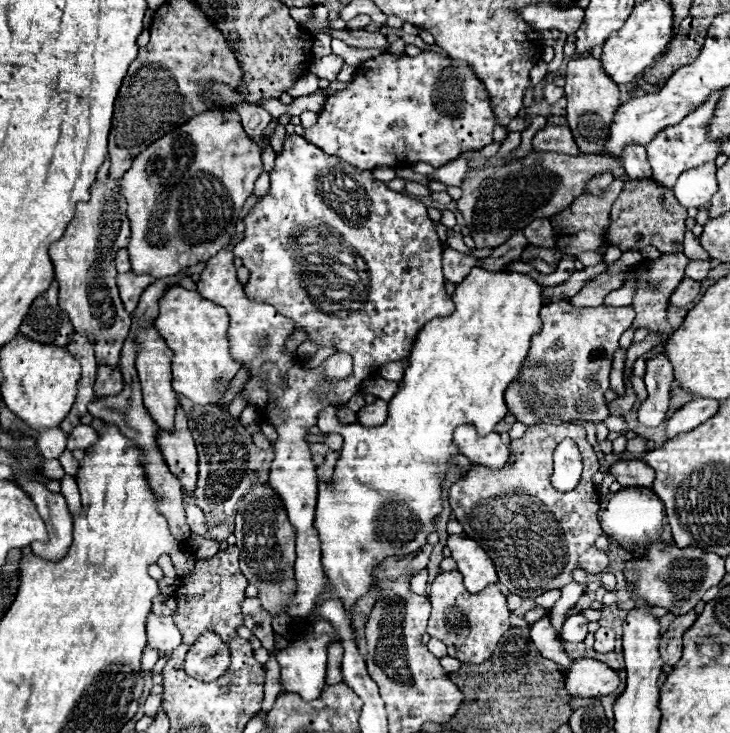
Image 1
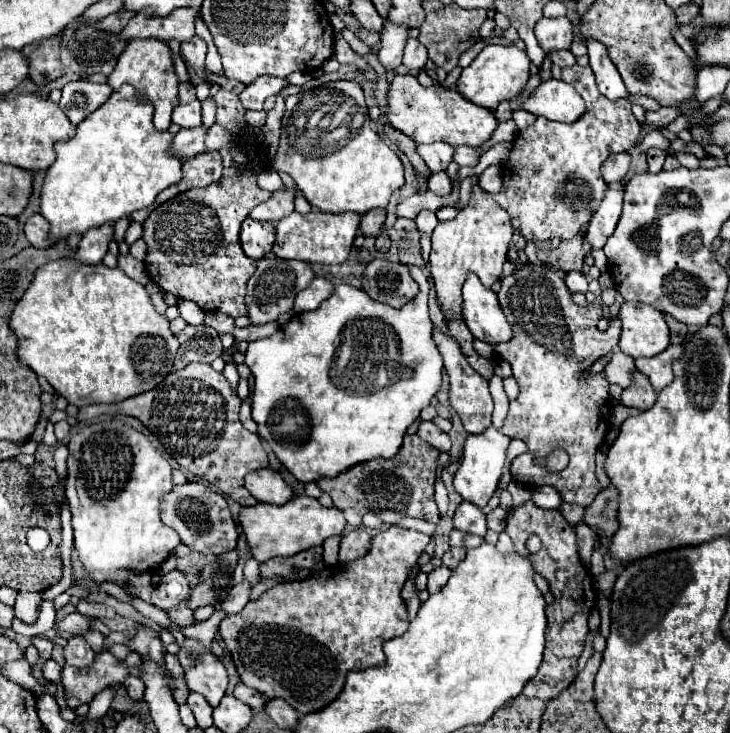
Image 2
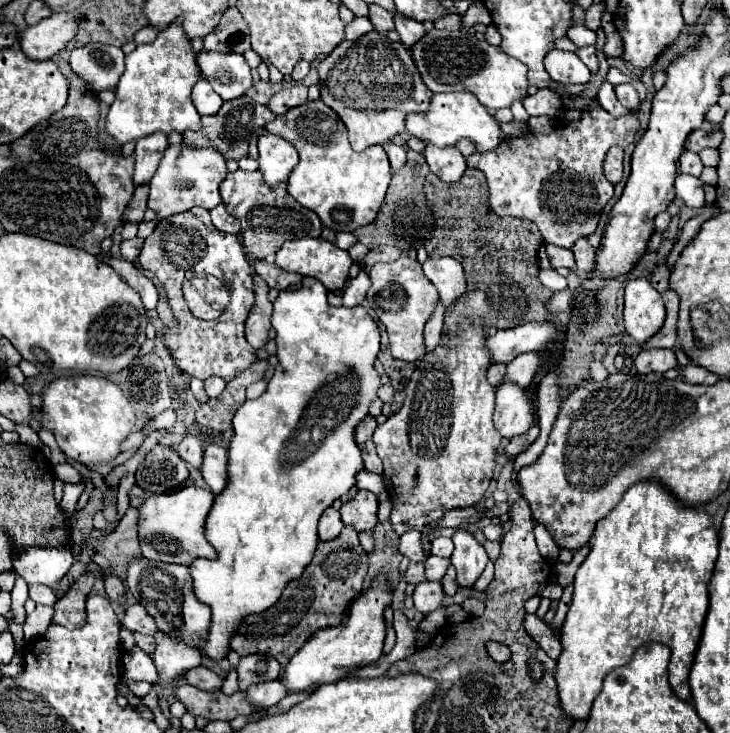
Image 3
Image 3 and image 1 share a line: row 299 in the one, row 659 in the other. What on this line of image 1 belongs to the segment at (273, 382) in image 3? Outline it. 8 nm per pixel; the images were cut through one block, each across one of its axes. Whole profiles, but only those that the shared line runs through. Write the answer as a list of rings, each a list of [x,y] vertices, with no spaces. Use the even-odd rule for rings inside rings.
[[[316,618],[312,620],[302,620],[302,630],[296,636],[296,642],[286,646],[276,654],[276,660],[280,662],[282,668],[282,682],[288,692],[300,694],[304,700],[316,700],[324,688],[324,678],[326,678],[326,646],[334,640],[340,638],[336,630],[332,630],[332,624]]]

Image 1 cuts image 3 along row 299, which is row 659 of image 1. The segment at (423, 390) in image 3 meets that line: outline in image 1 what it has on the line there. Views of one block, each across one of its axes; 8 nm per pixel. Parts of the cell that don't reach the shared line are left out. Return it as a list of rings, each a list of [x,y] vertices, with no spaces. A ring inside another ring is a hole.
[[[458,570],[436,576],[436,580],[430,584],[430,602],[432,614],[428,618],[428,634],[440,638],[448,646],[448,656],[462,662],[482,664],[488,660],[502,634],[510,628],[510,610],[506,608],[506,596],[500,592],[500,588],[492,584],[478,594],[470,594],[464,588],[462,574]]]

